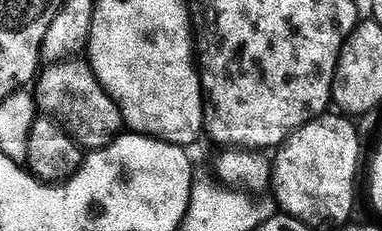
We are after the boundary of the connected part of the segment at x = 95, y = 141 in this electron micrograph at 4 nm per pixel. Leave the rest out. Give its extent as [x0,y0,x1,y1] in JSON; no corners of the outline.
[34,63,122,151]

